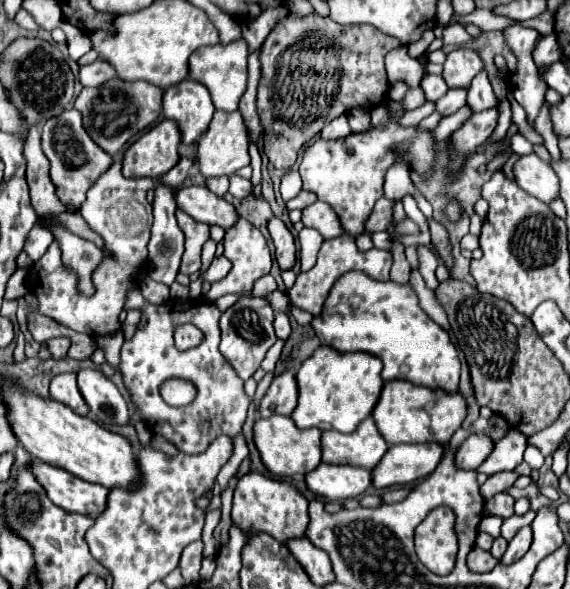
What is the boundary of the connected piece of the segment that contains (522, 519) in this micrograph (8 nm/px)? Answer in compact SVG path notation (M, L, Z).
M530 509L526 515L512 515L512 517L508 517L506 521L504 521L504 525L502 525L502 537L504 539L512 539L512 535L516 535L516 531L520 529L520 527L524 527L524 525L530 525L534 521L534 511Z

